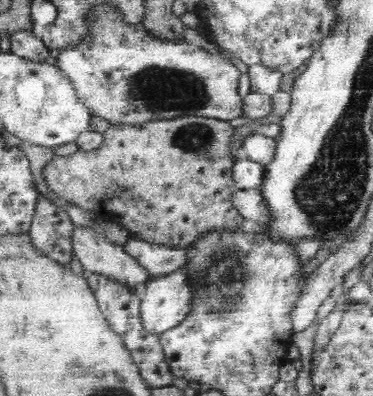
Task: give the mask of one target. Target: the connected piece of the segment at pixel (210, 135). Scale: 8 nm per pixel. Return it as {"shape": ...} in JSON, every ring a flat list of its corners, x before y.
{"shape":[[183,116,170,120,153,120,139,125,110,125,105,132,104,142,92,151,78,149,70,156,54,156,43,170,44,180,48,185,48,191,53,192,58,198,64,198,66,202,80,206,84,210,90,210,97,220,116,221,121,227,127,228,130,238,144,240,149,243,162,244,165,247,176,247,186,249,188,244,194,242,202,232,208,228,238,228,242,226,245,218,239,213,239,210,233,205,232,197,238,192,238,186,233,179,233,164,236,162,228,154,230,150,230,140,232,140,234,128,230,121,213,119,212,117]]}

